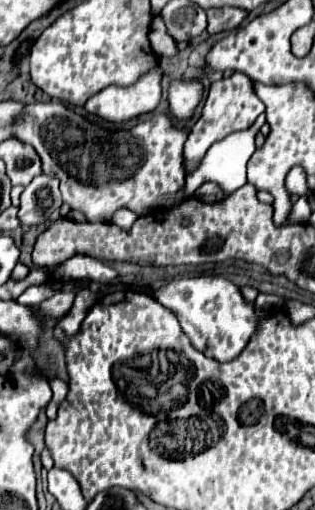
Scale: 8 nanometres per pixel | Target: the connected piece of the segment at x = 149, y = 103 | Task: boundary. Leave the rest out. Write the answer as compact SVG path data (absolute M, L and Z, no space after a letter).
M160 67L150 69L134 85L128 87L110 85L108 89L96 93L96 97L86 101L84 109L116 125L132 121L144 113L152 113L158 107L160 79L162 79L162 69Z

